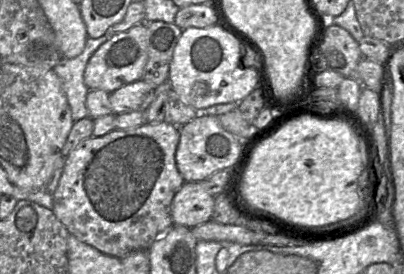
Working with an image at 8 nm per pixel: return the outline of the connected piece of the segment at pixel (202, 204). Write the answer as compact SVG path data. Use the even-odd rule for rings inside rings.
M185 182L171 204L174 225L193 228L210 221L214 197L202 188L200 182Z

